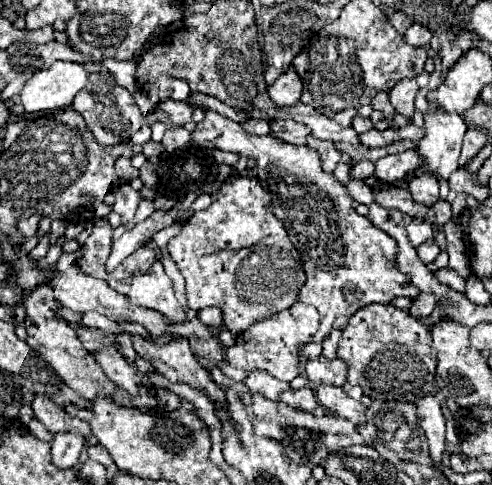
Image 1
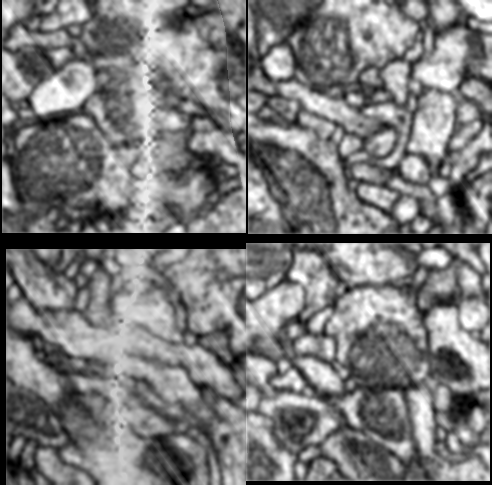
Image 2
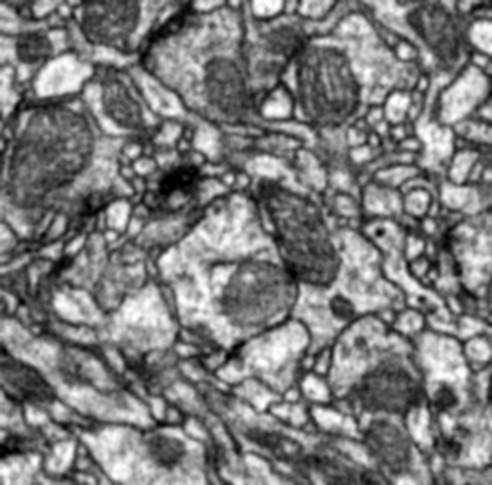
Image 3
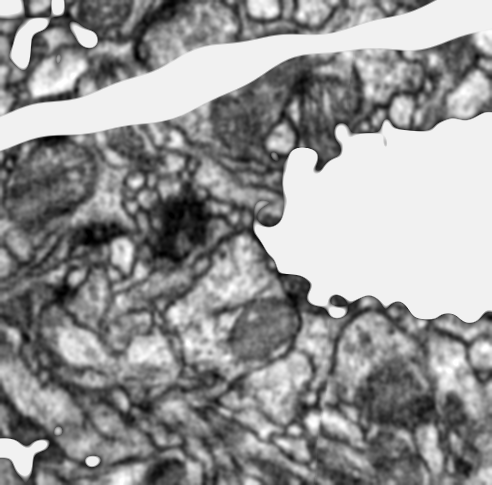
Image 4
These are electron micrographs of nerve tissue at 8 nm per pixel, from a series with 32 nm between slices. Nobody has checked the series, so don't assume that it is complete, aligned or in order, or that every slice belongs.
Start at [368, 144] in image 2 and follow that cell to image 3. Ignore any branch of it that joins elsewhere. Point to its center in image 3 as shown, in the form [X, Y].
[393, 175]

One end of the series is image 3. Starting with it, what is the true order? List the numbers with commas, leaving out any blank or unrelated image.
3, 4, 1, 2

